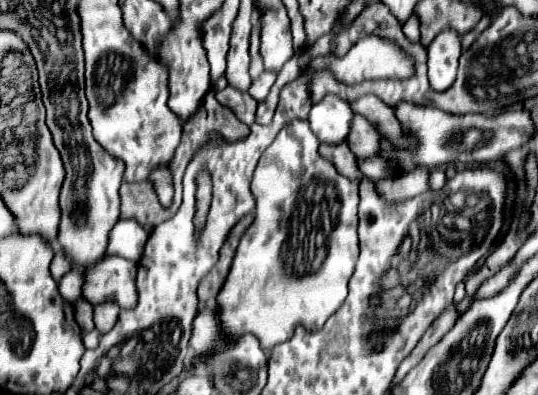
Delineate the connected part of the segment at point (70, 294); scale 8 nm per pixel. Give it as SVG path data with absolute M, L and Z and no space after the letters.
M76 265L76 267L72 267L64 277L62 277L62 281L60 281L60 295L68 301L68 303L76 303L78 299L80 299L80 285L82 285L82 273L84 271L84 267L80 267L80 265Z

